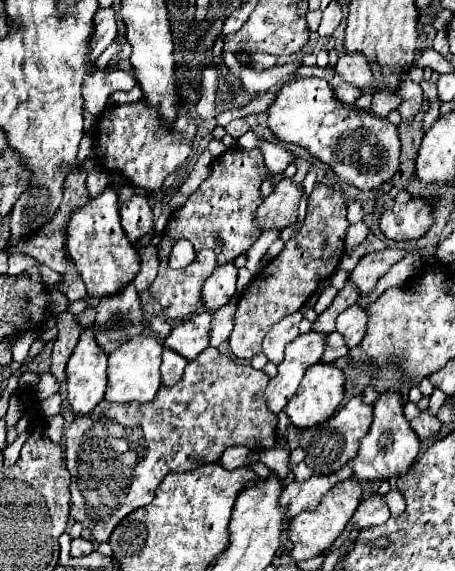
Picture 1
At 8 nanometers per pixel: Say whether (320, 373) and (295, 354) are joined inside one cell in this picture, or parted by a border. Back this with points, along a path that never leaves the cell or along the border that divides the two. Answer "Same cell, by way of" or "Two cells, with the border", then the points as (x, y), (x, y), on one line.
Two cells, with the border (284, 410), (290, 398), (296, 393), (306, 370), (321, 361)

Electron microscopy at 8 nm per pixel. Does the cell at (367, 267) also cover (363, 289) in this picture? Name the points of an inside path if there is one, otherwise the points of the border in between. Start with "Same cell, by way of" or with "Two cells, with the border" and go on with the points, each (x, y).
Same cell, by way of (364, 285)

